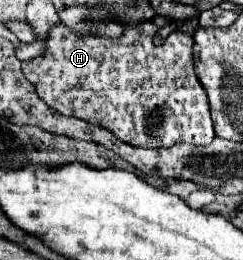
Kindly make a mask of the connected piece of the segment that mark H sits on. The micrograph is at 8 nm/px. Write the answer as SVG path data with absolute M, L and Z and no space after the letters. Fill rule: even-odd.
M143 21L135 27L127 27L121 37L109 39L97 33L77 33L63 23L53 25L45 39L45 53L25 61L23 75L35 85L39 97L61 115L77 117L87 123L99 125L117 135L123 143L133 147L169 147L171 143L195 143L209 145L215 137L209 117L209 103L205 89L197 81L193 71L193 37L175 29L169 33L161 47L153 45L157 27L151 21Z

